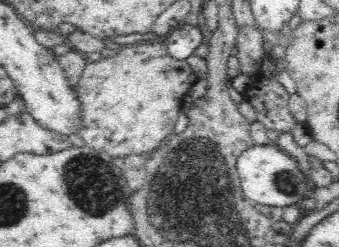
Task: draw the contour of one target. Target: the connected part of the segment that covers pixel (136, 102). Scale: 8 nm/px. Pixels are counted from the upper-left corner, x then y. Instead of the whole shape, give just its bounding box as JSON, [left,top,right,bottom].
[74,40,194,158]

